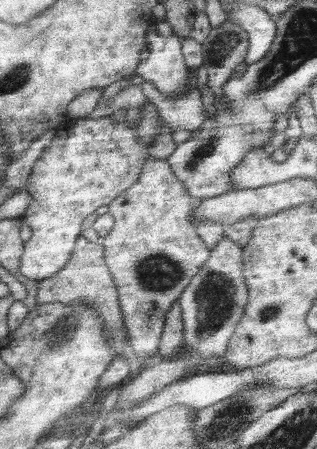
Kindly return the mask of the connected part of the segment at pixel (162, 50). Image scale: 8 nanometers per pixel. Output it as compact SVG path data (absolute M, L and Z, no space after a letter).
M156 24L148 34L150 55L140 64L137 73L150 80L166 96L177 96L188 83L191 68L186 65L182 37L174 34L169 37L158 34Z

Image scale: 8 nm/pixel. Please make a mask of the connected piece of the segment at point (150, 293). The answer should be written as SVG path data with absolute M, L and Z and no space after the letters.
M151 159L144 166L143 176L132 189L120 194L109 205L109 212L115 217L115 226L105 238L108 242L103 243L110 269L114 270L114 278L120 286L120 302L130 333L129 346L138 356L138 360L146 364L146 358L161 353L161 342L168 320L166 316L172 306L181 300L192 281L205 269L212 258L213 250L200 235L199 227L194 222L197 198L174 172L172 164L167 159Z

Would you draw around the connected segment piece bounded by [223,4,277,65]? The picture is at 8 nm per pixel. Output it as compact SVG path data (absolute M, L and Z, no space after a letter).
M228 4L223 6L228 19L234 21L248 33L248 52L244 63L250 65L262 60L272 48L276 38L277 23L260 5Z

